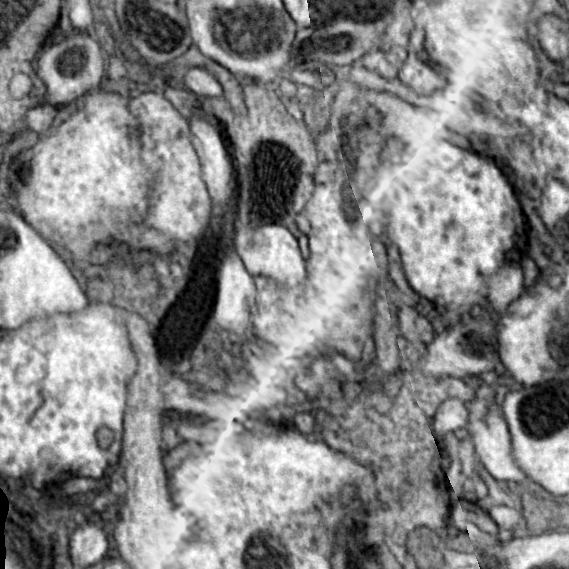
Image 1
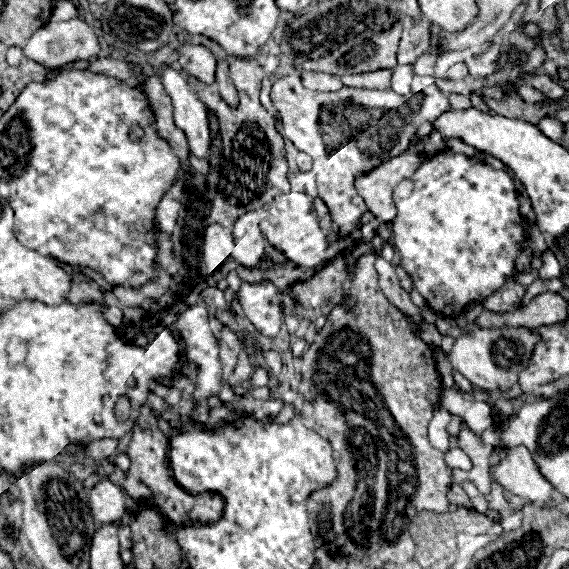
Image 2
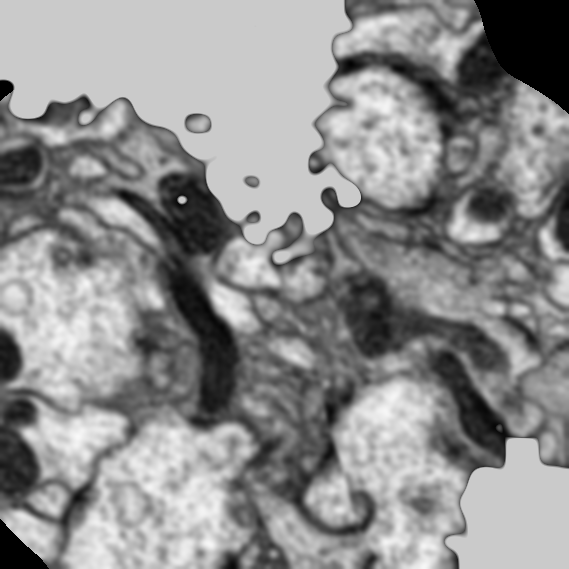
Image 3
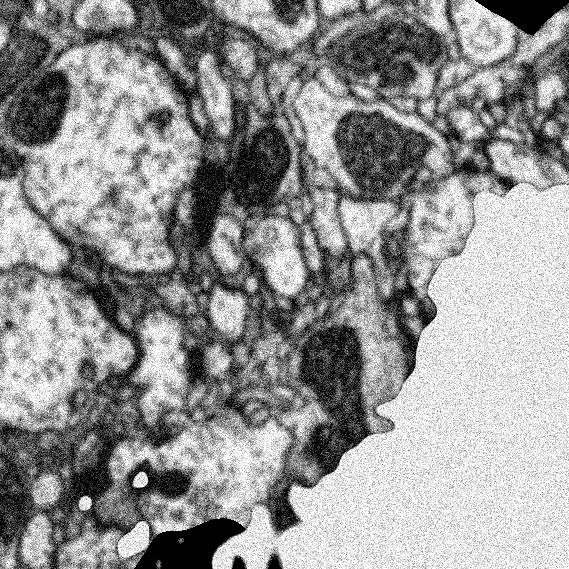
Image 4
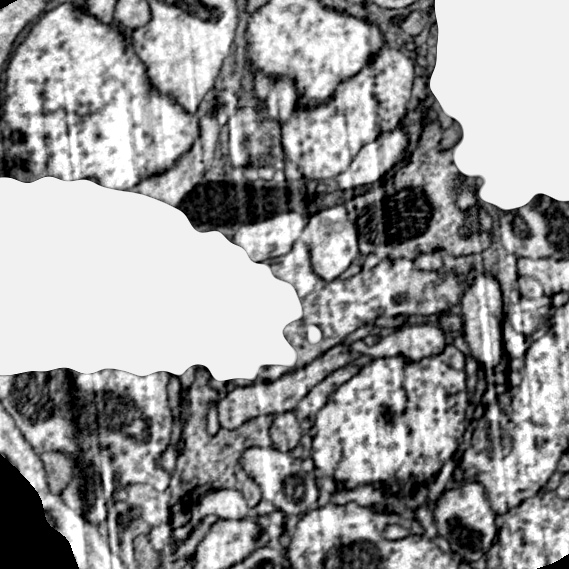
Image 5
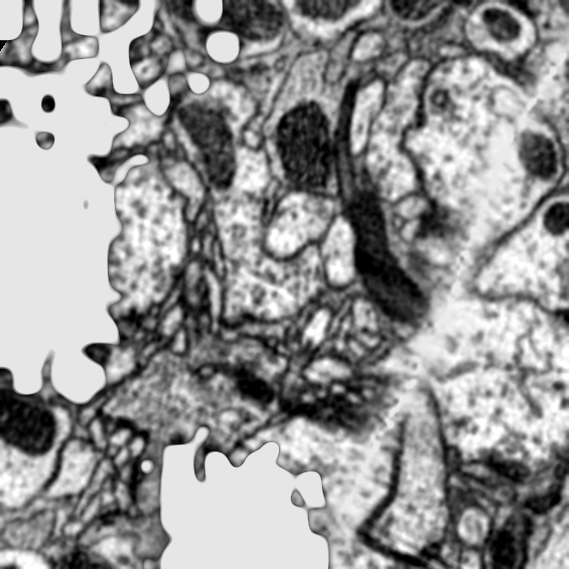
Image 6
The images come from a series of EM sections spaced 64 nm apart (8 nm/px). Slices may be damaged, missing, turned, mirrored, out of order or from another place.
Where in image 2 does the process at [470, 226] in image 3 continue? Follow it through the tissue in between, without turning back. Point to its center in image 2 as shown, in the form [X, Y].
[492, 360]

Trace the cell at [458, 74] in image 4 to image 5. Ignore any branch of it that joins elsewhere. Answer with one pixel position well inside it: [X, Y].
[530, 287]

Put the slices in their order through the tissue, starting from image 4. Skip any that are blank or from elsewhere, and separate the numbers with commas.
4, 2, 3, 6, 1, 5

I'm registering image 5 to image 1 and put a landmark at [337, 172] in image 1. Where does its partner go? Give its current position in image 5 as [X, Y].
[431, 267]

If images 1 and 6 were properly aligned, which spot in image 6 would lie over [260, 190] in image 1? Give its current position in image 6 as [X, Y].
[312, 155]

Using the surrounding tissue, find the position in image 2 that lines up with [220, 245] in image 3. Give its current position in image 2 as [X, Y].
[251, 209]

